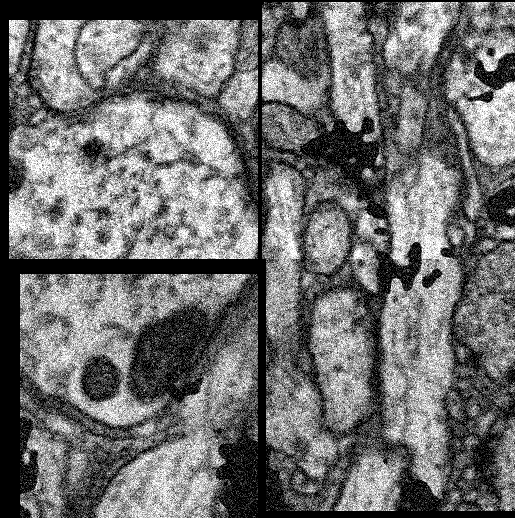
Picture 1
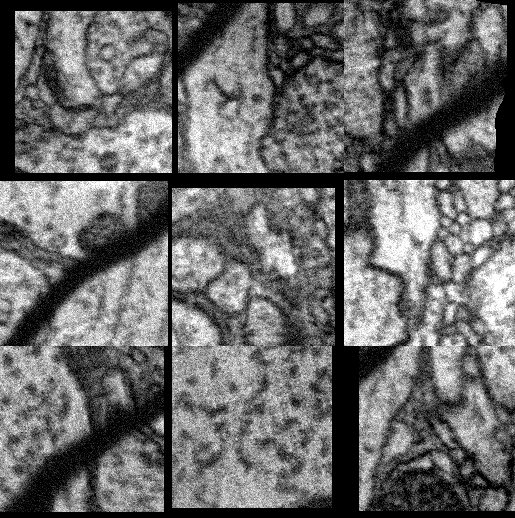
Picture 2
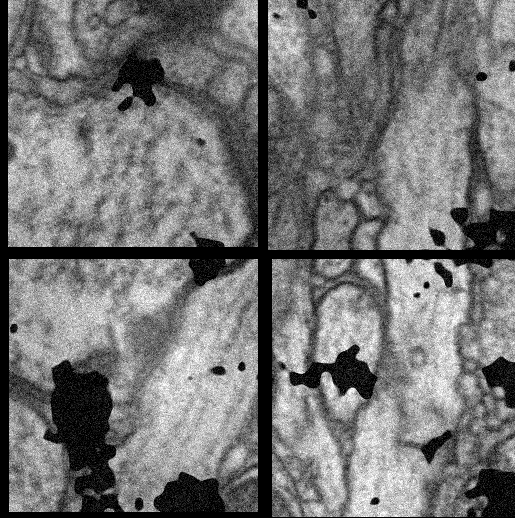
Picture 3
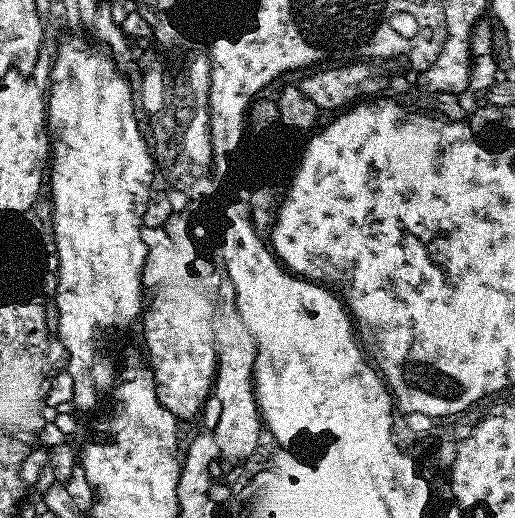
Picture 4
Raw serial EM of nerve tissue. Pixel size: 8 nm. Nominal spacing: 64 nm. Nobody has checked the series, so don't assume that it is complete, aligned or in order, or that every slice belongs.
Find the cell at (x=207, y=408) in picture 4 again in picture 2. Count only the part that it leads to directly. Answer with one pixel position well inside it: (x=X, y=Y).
(x=471, y=363)

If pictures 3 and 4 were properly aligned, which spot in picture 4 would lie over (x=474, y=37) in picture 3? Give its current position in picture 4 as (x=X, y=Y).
(x=50, y=47)

